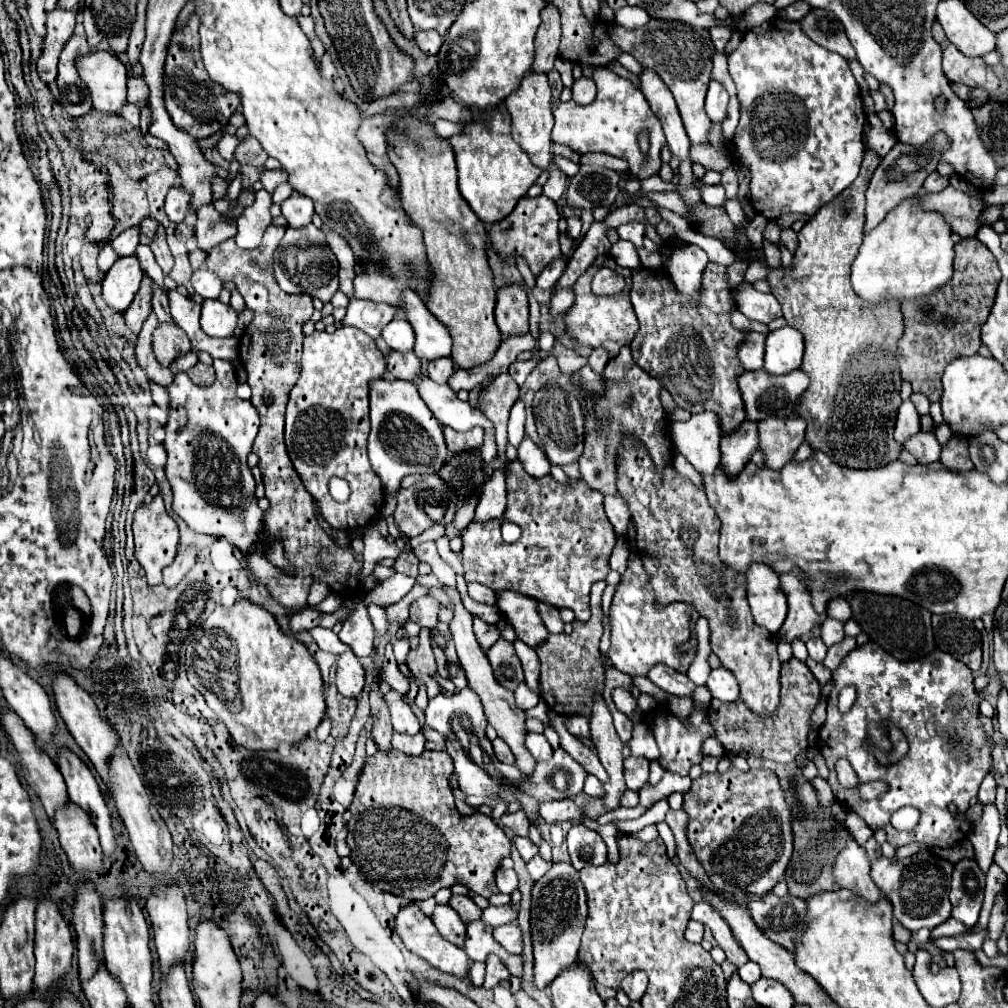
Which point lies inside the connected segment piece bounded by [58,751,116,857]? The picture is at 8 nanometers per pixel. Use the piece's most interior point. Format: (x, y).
(82, 787)

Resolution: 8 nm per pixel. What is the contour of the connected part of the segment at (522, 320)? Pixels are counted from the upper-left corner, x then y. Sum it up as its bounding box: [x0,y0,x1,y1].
[496,285,528,337]

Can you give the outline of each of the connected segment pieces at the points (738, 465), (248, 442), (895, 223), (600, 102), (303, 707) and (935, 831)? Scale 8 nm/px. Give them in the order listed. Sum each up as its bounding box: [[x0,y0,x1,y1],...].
[[720,421,758,477],[162,361,262,551],[852,199,954,305],[552,67,666,179],[186,601,326,751],[818,643,990,847]]

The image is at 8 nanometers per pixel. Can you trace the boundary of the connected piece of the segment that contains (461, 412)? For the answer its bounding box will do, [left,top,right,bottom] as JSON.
[412,375,497,465]

